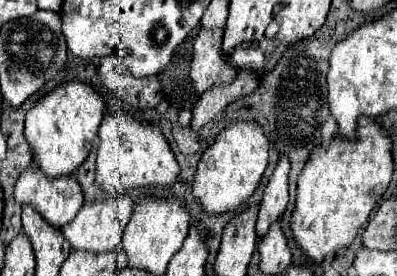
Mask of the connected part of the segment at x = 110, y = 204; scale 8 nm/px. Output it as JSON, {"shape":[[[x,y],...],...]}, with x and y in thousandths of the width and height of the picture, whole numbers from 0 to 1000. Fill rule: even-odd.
{"shape":[[[315,703],[285,725],[244,725],[244,732],[214,725],[189,797],[159,819],[159,848],[184,891],[184,906],[224,906],[239,920],[259,906],[285,906],[310,862],[310,775],[330,775],[330,768],[335,768],[335,725]]]}

